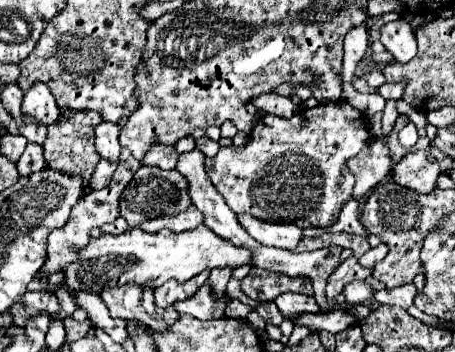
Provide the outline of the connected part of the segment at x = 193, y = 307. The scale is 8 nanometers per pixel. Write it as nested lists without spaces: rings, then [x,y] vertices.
[[[208,283],[194,297],[184,299],[184,301],[176,301],[176,305],[172,305],[172,307],[180,315],[188,313],[198,319],[216,319],[216,317],[224,315],[224,299],[212,299]]]

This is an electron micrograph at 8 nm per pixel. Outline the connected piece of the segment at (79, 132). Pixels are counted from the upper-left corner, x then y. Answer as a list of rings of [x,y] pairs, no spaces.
[[[64,109],[56,121],[56,125],[48,125],[48,137],[44,141],[44,159],[50,169],[56,169],[60,173],[78,175],[84,181],[84,187],[90,185],[92,173],[96,169],[96,163],[100,161],[100,155],[94,147],[94,127],[102,121],[100,113],[92,111],[72,111]]]

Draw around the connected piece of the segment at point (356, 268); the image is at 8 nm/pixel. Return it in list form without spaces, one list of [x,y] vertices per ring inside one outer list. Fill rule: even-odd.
[[[350,257],[350,259],[342,261],[340,267],[328,277],[326,297],[328,297],[330,301],[334,301],[334,297],[342,293],[342,289],[344,289],[346,283],[350,283],[350,281],[354,281],[354,279],[366,279],[366,277],[370,277],[370,275],[372,275],[372,269],[362,267],[356,257]]]

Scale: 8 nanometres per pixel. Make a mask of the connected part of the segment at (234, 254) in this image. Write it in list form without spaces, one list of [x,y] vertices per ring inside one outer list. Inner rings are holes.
[[[198,225],[196,229],[182,233],[172,233],[168,229],[146,233],[134,227],[122,235],[100,235],[98,239],[92,239],[86,249],[78,251],[78,259],[64,271],[64,283],[70,291],[92,293],[100,293],[106,287],[116,287],[124,283],[136,283],[156,289],[168,279],[184,283],[202,271],[212,271],[214,267],[236,269],[240,265],[252,265],[248,249],[234,247],[230,241],[216,237],[216,233],[212,233],[212,229],[208,229],[206,225]]]

